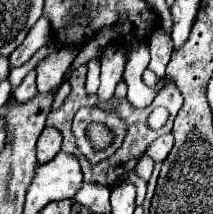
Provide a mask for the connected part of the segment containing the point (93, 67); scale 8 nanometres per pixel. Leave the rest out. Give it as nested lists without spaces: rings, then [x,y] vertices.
[[[92,59],[88,63],[88,81],[86,81],[88,93],[96,93],[98,85],[100,85],[100,59]]]

